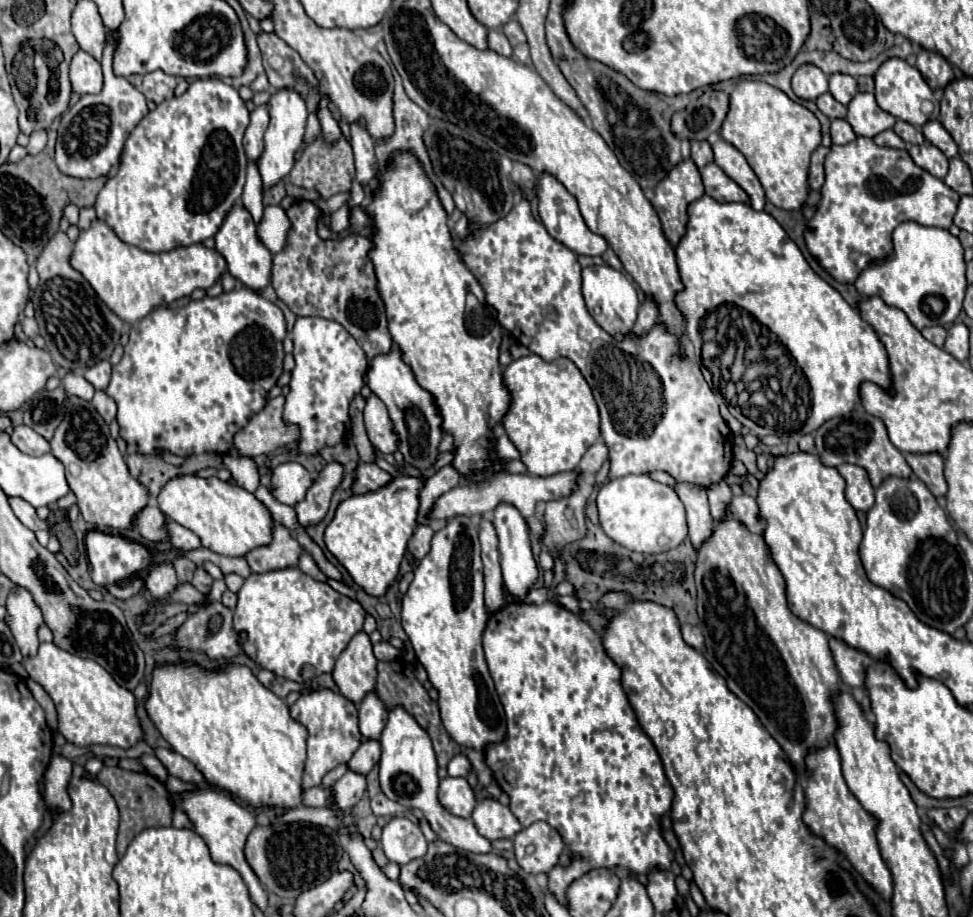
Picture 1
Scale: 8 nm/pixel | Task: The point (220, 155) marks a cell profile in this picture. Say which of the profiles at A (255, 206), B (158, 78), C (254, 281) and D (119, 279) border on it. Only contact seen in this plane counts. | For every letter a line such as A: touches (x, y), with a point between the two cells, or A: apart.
A: touches (245, 181)
B: touches (165, 100)
C: touches (224, 218)
D: touches (138, 246)

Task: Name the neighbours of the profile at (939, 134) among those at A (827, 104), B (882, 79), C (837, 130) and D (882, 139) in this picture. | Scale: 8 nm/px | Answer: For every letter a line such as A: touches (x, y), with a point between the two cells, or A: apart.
A: apart
B: touches (928, 121)
C: apart
D: apart

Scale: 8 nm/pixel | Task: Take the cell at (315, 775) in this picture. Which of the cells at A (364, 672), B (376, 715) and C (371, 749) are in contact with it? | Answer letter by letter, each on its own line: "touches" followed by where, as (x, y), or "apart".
A: touches (346, 698)
B: touches (358, 725)
C: touches (354, 752)

